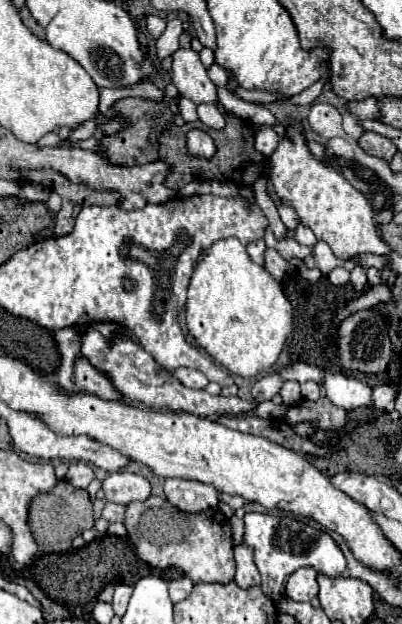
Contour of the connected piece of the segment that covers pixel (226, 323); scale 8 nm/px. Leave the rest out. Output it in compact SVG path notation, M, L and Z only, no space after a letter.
M228 237L204 249L194 265L188 283L186 329L196 343L230 373L256 377L276 363L290 337L292 305L278 281L250 259L238 239Z

